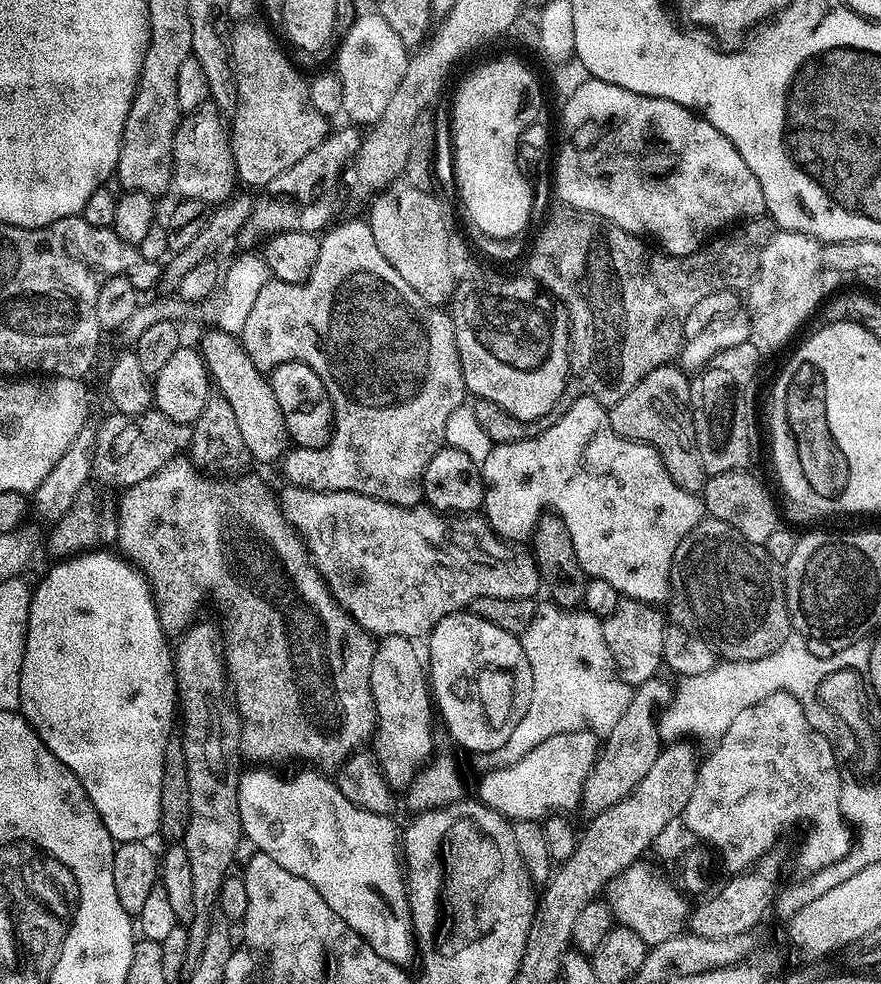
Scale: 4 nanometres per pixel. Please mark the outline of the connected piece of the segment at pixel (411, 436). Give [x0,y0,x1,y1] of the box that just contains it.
[238,219,466,508]

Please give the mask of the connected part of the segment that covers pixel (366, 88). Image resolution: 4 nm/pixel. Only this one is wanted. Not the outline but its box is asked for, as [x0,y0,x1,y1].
[334,14,410,125]

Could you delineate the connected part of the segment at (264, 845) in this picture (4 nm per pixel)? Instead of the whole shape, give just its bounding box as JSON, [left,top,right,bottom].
[238,766,414,966]

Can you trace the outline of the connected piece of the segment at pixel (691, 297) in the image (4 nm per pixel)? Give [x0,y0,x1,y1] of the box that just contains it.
[527,206,774,406]

